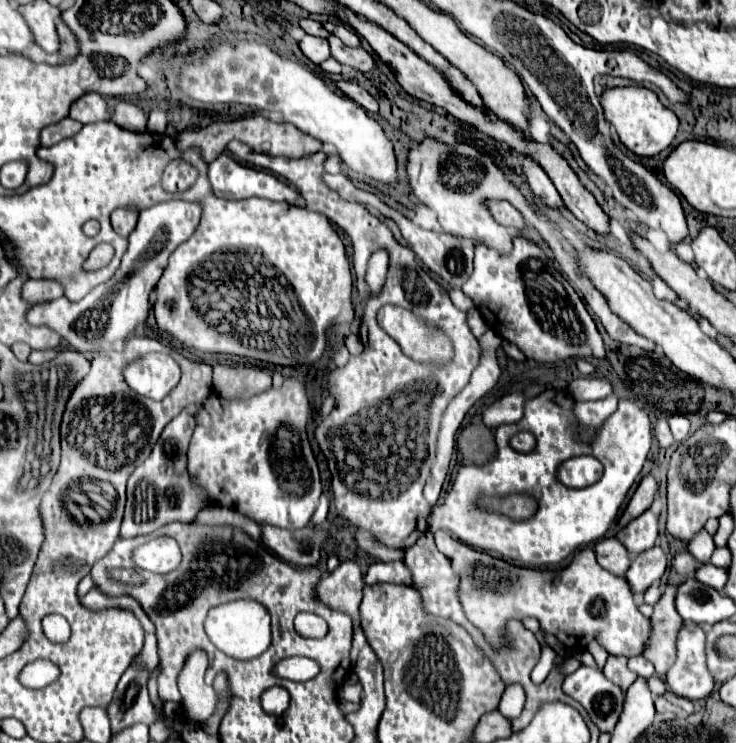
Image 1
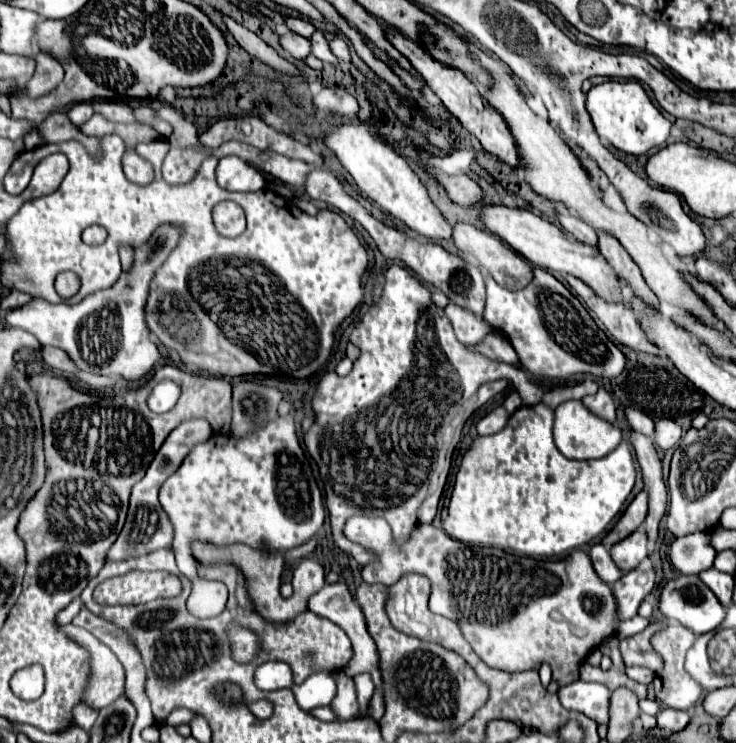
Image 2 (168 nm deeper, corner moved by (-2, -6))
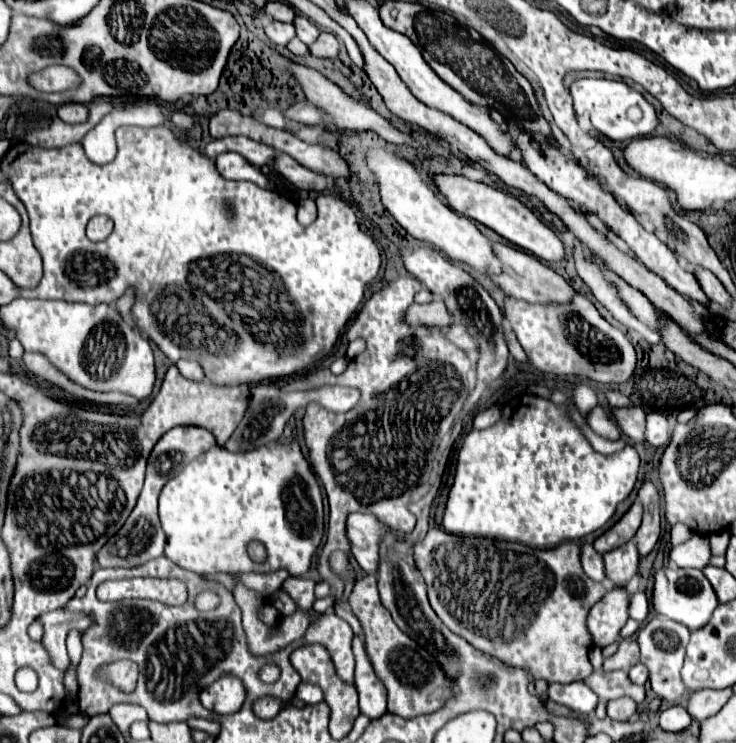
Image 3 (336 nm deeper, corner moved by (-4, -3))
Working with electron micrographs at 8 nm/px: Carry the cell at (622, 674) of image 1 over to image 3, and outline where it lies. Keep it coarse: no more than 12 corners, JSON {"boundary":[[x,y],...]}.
{"boundary":[[630,697],[608,701],[608,717],[628,721],[636,713]]}

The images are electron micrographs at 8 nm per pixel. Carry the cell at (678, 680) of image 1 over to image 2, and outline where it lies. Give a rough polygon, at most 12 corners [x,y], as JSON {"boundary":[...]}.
{"boundary":[[668,624],[650,640],[664,668],[654,678],[658,702],[688,710],[702,688],[684,656],[696,634]]}

